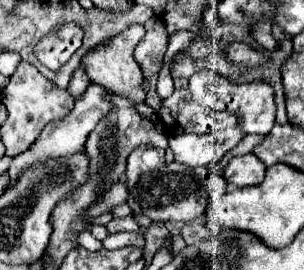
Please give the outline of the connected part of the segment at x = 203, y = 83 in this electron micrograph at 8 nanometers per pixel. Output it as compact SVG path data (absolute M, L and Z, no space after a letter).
M201 69L189 79L189 91L191 91L193 99L203 107L209 107L213 111L229 109L229 111L241 113L243 115L241 125L243 125L245 133L267 135L271 131L271 127L275 125L275 91L273 91L273 85L269 85L267 81L235 83L235 81L227 79L225 75L211 73L209 69Z

